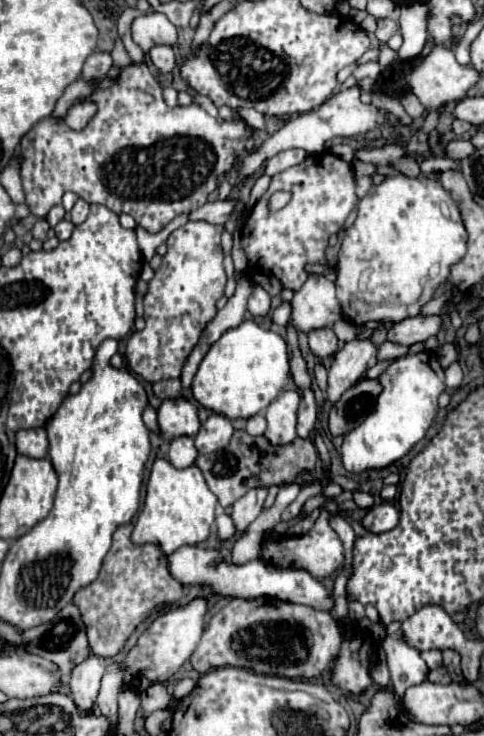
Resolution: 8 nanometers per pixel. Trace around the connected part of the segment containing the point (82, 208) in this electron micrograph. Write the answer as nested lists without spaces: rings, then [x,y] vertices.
[[[79,198],[79,200],[75,202],[73,210],[71,210],[71,222],[73,222],[73,224],[81,224],[81,222],[85,222],[87,216],[89,216],[89,204]]]

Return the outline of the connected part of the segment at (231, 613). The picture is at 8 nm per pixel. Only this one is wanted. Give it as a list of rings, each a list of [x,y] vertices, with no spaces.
[[[275,598],[229,600],[203,630],[201,642],[191,654],[191,666],[205,674],[221,666],[251,668],[257,674],[285,678],[315,678],[331,666],[339,654],[343,636],[339,624],[325,612]]]

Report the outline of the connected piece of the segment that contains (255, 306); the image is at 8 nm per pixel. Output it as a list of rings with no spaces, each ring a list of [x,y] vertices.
[[[255,286],[253,294],[249,296],[249,312],[257,318],[257,316],[267,316],[269,314],[269,304],[271,304],[271,296],[263,286]]]

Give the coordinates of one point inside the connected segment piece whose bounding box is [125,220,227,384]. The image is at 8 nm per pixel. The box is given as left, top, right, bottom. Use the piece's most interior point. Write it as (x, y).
(182, 297)

